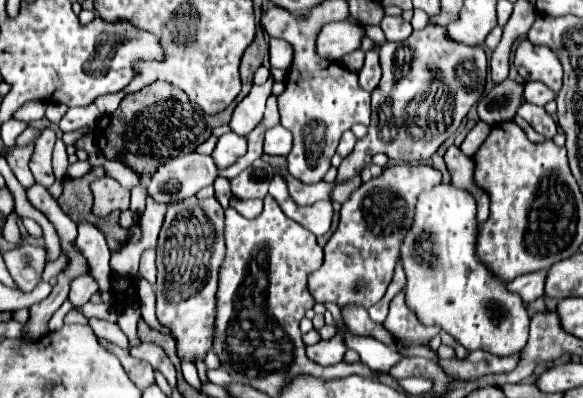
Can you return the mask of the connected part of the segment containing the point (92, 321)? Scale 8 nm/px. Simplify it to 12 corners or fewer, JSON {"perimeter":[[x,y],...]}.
{"perimeter":[[89,318],[89,326],[101,338],[129,348],[129,340],[115,322]]}

